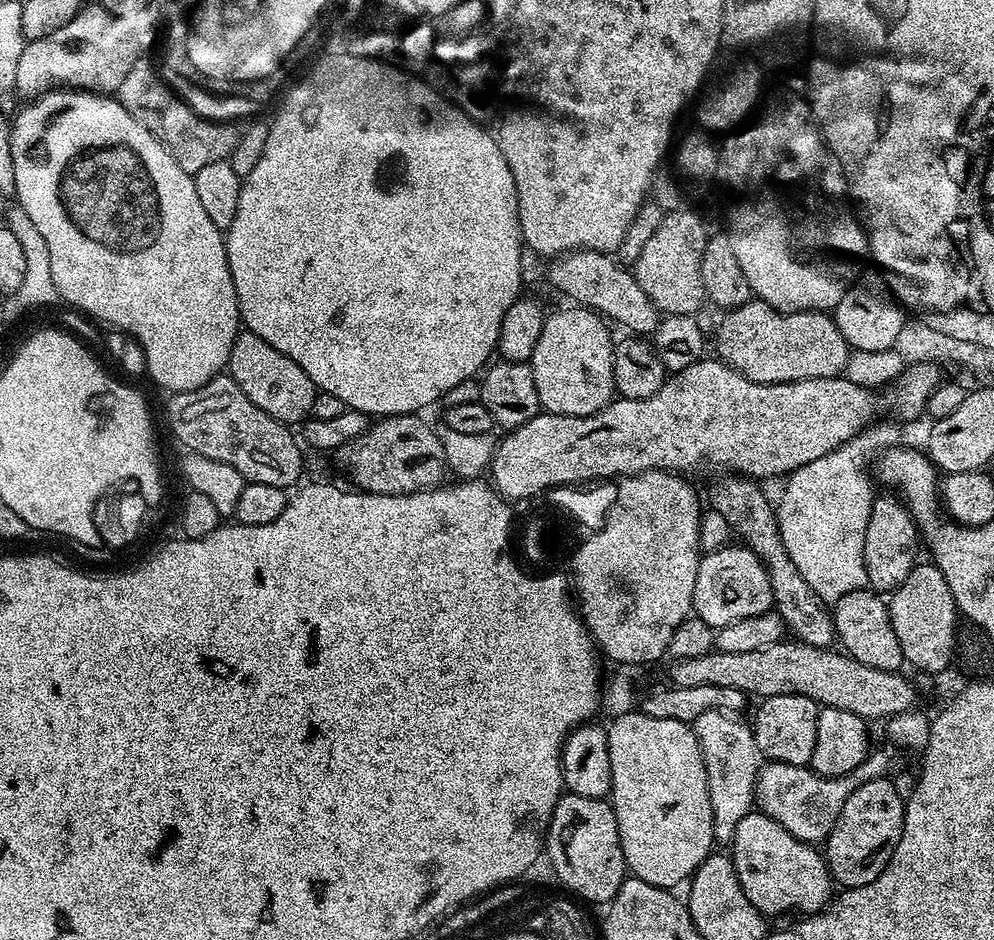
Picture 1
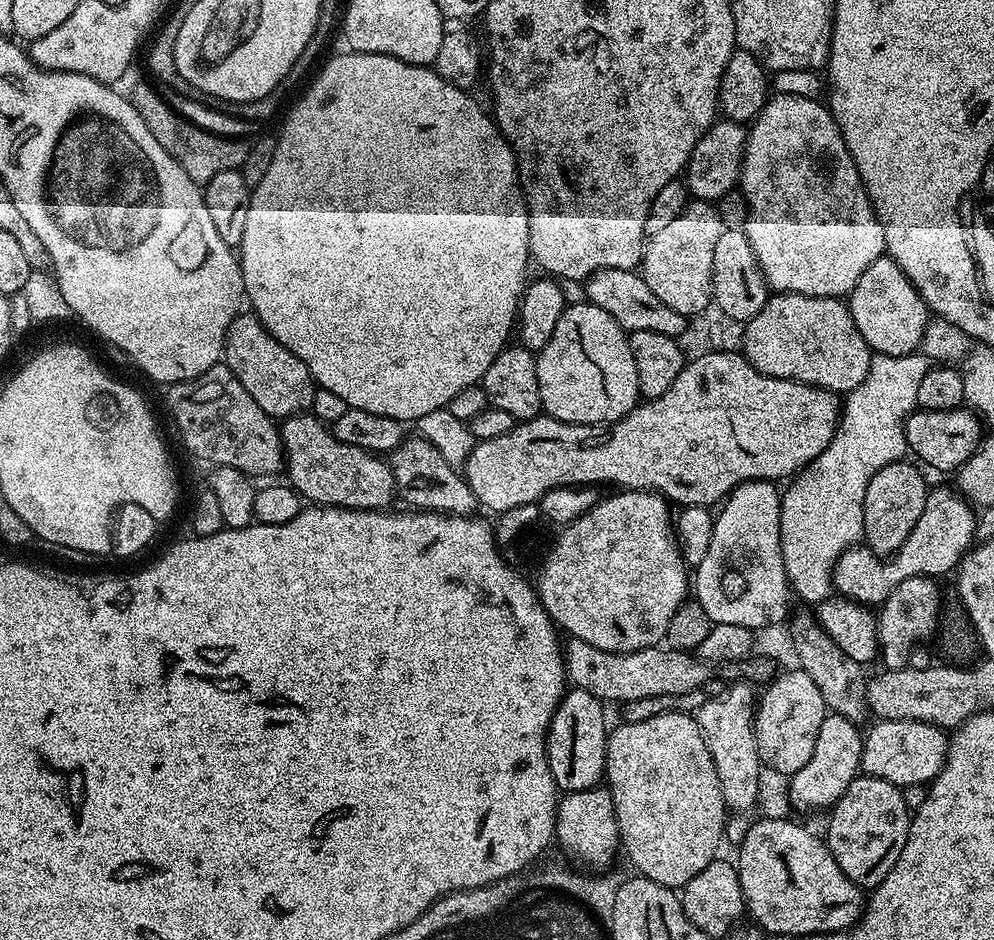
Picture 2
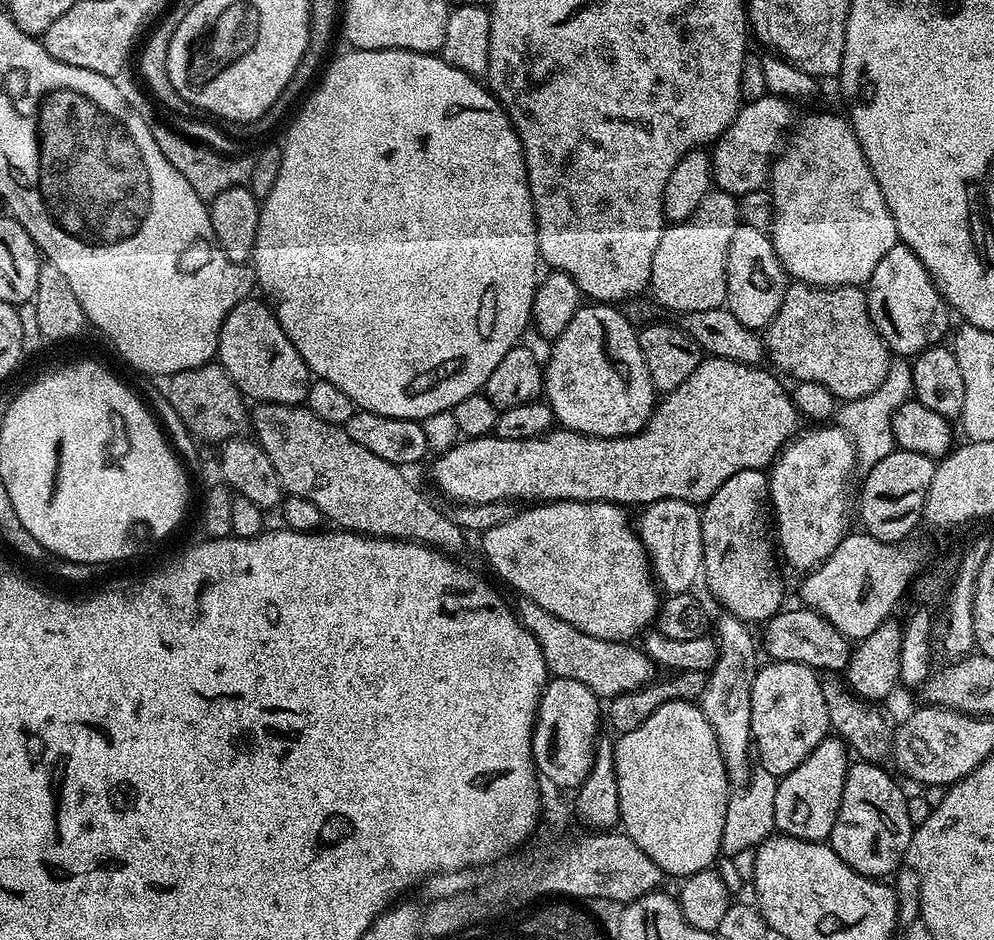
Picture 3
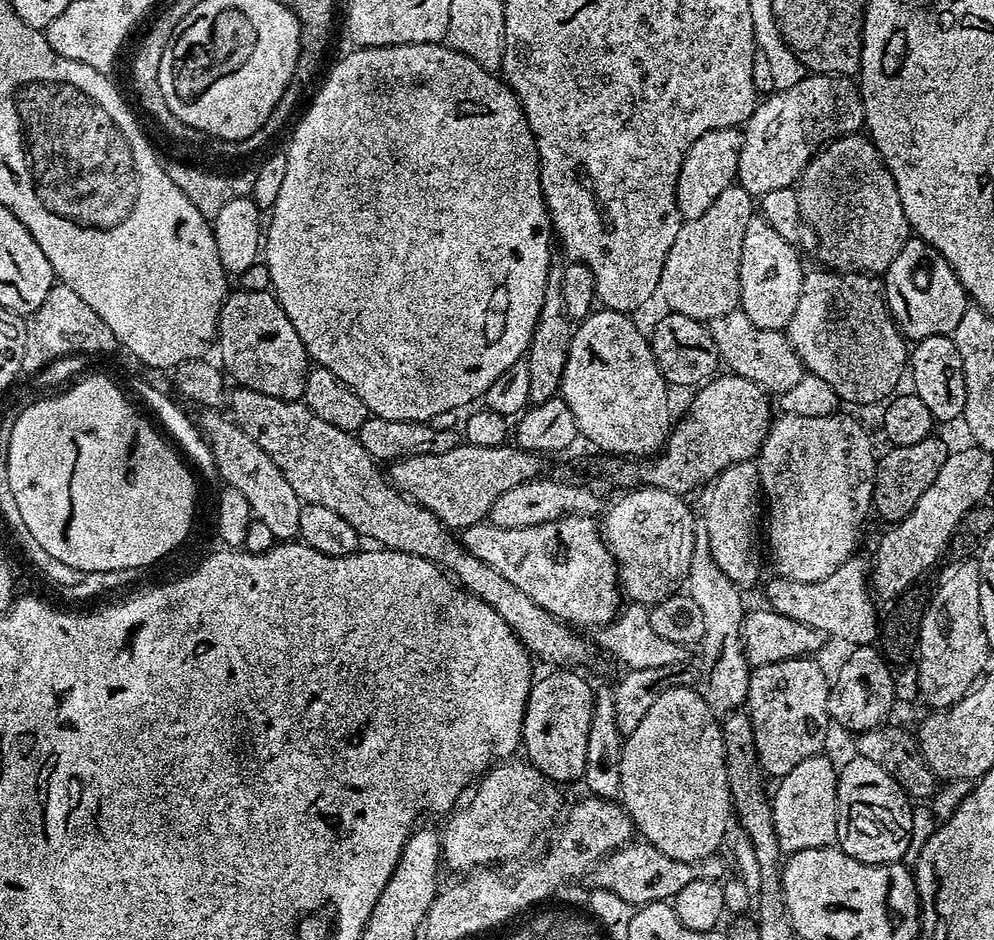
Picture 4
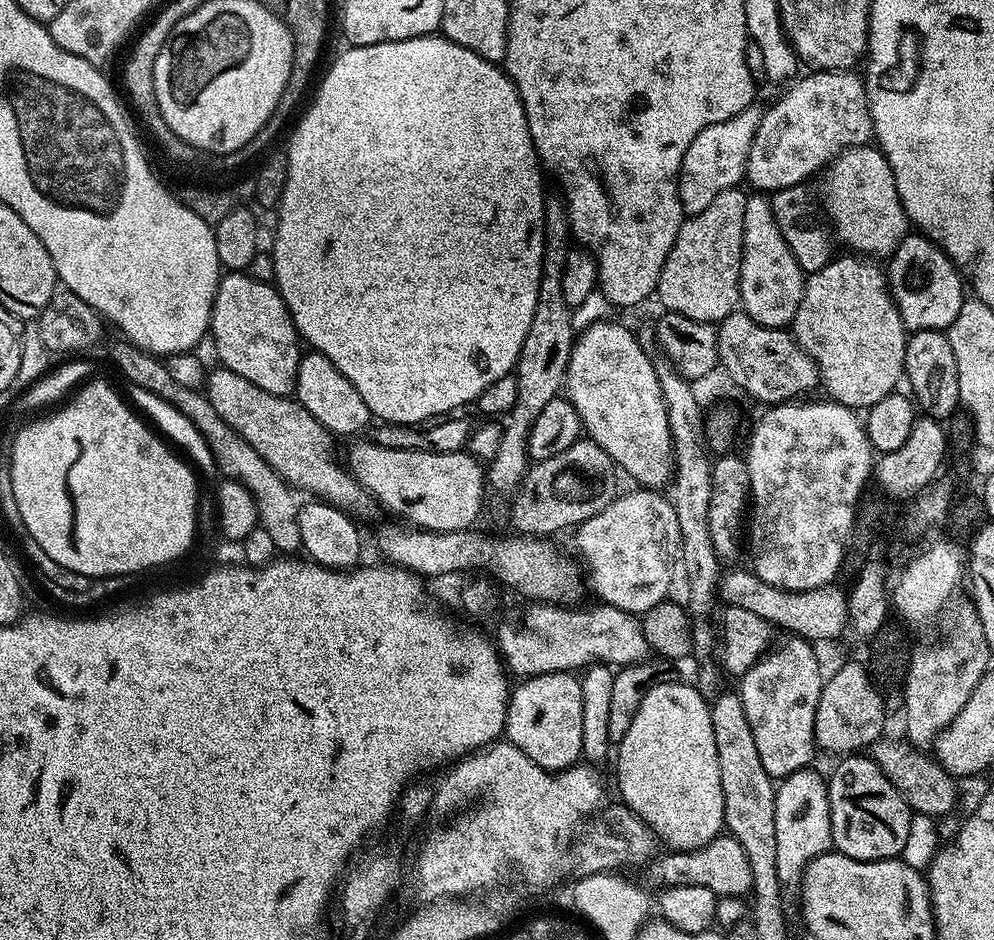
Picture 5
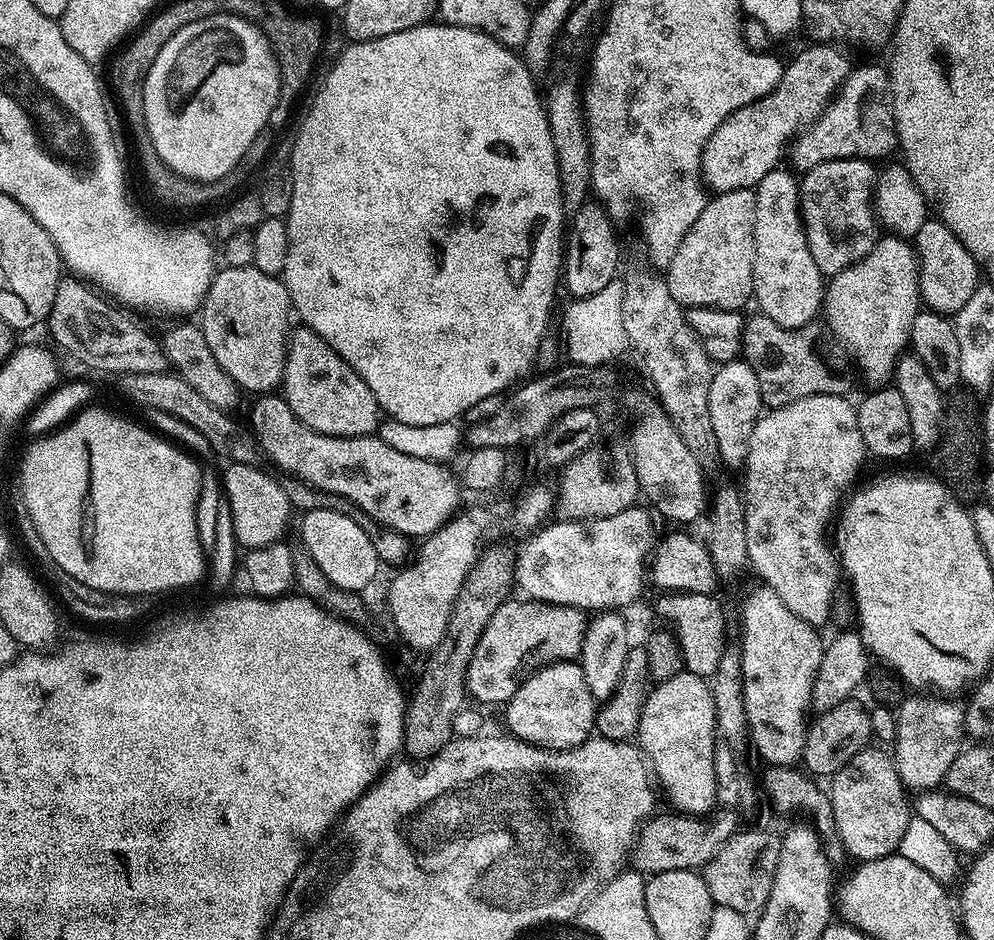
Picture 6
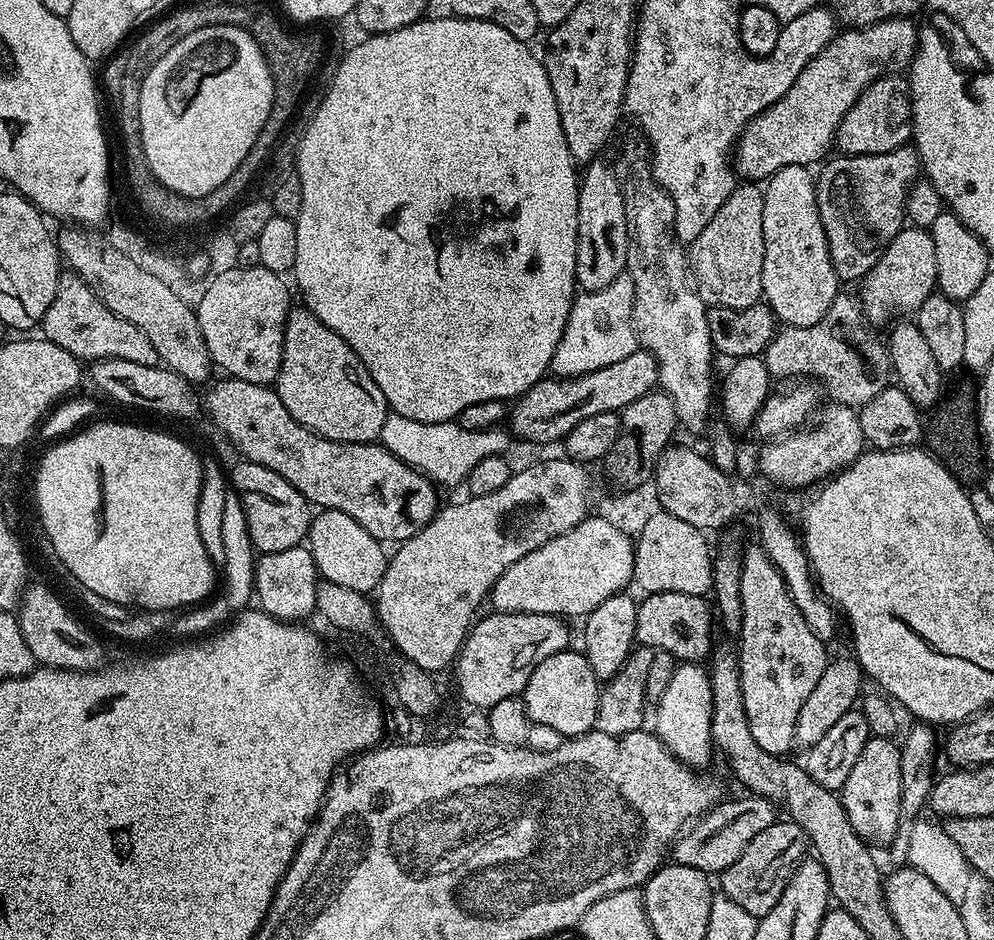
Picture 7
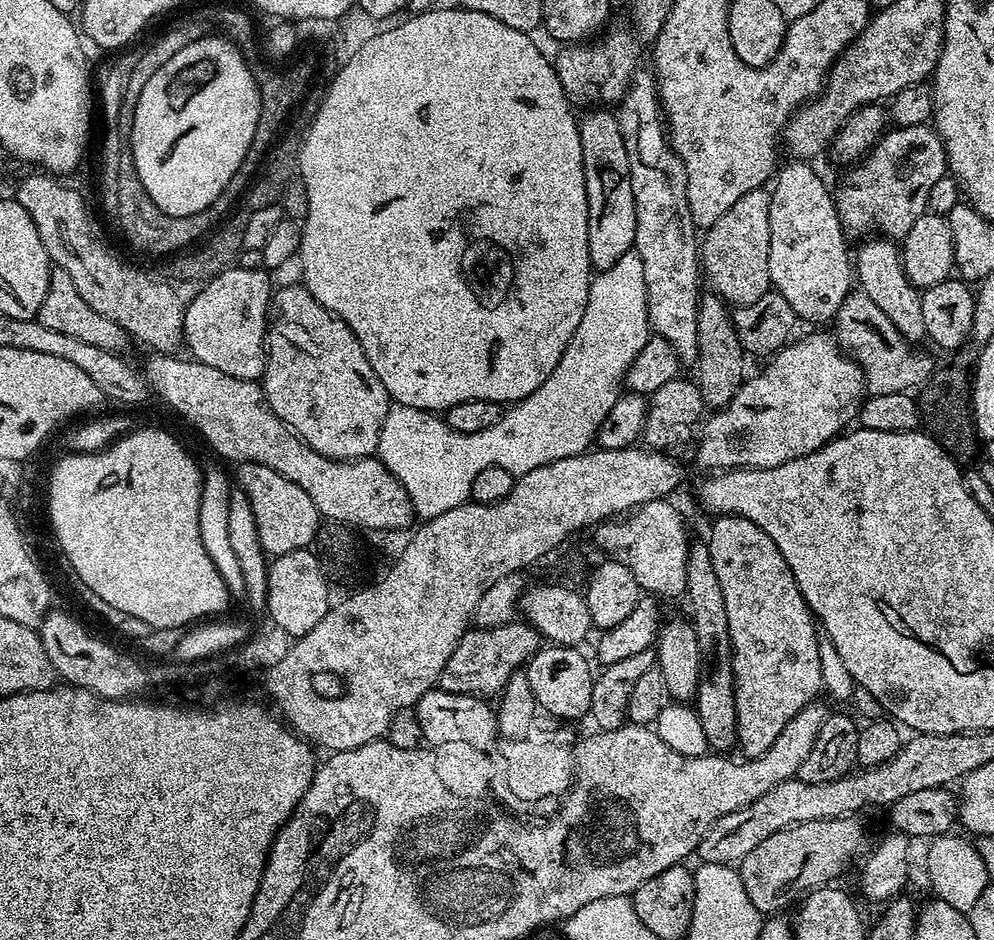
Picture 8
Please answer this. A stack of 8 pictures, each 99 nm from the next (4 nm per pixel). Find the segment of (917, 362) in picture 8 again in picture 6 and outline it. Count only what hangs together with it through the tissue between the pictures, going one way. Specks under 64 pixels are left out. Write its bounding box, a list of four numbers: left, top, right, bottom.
[742,315,840,409]

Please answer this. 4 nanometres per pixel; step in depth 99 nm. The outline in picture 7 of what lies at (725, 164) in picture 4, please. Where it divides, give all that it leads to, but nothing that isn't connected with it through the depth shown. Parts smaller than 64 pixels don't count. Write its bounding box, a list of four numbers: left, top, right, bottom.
[734,18,918,182]

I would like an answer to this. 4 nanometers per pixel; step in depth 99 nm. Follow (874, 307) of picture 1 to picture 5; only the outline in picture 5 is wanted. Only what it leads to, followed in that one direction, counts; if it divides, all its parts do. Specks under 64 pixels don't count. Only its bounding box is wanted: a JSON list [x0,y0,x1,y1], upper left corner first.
[886,236,966,333]

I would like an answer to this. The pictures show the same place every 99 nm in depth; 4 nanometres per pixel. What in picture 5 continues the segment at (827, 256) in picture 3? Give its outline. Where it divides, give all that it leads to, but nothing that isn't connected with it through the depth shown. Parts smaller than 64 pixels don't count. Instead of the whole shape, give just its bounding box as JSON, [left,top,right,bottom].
[823,147,910,258]

